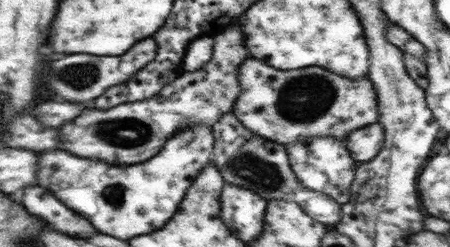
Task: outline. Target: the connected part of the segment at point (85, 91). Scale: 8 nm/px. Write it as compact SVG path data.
M146 38L138 44L134 44L126 54L122 56L90 56L90 54L72 54L66 56L62 60L54 60L48 64L46 68L46 86L62 96L64 100L70 102L86 102L92 98L98 98L100 94L104 94L104 90L108 90L114 84L122 84L126 80L130 80L140 68L144 68L156 54L156 46L152 42L152 38Z

